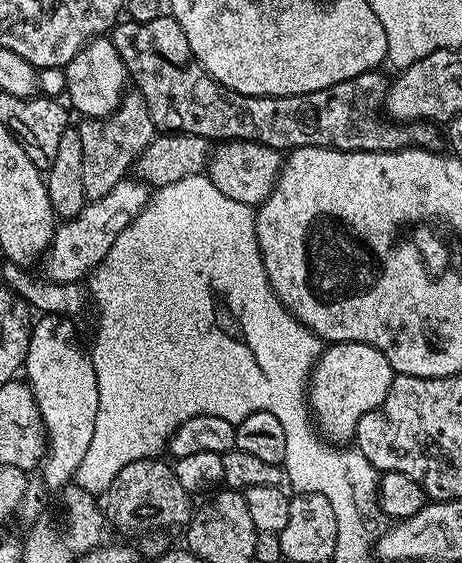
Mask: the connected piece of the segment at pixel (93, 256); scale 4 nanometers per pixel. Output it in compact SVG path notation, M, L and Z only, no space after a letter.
M135 177L123 179L117 189L100 199L92 199L84 205L77 217L60 222L47 254L41 260L42 278L48 283L75 285L78 279L86 280L91 272L103 262L103 258L113 249L113 241L138 215L143 212L149 198L149 187Z

